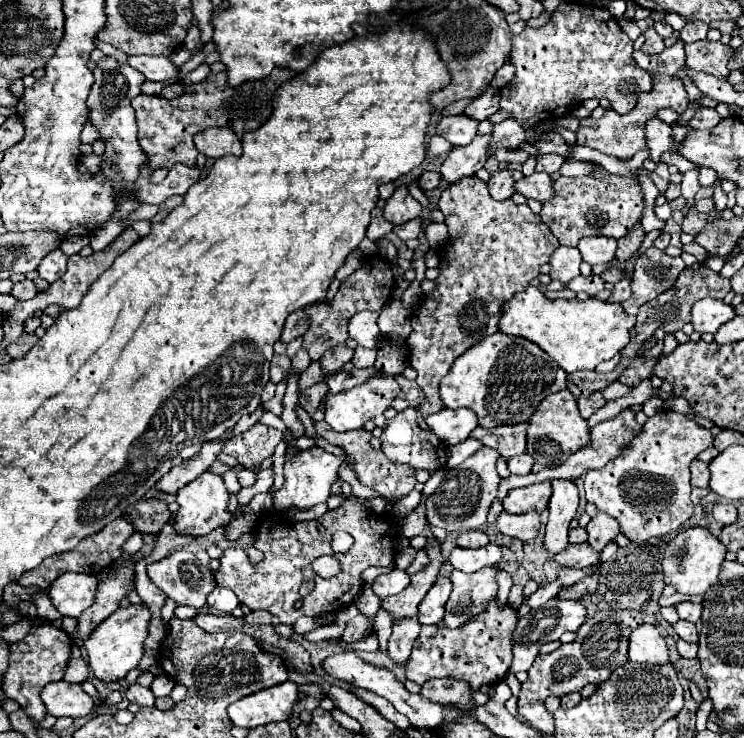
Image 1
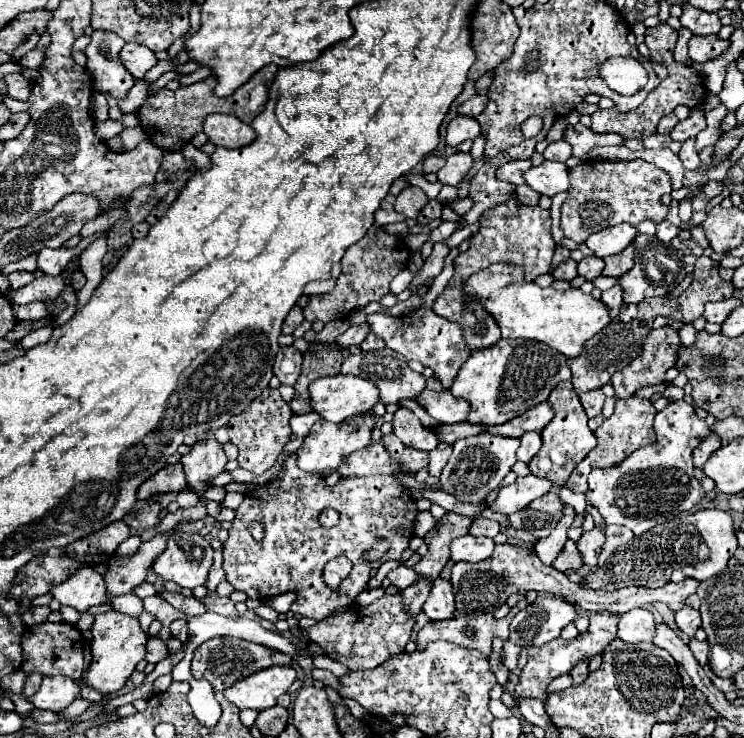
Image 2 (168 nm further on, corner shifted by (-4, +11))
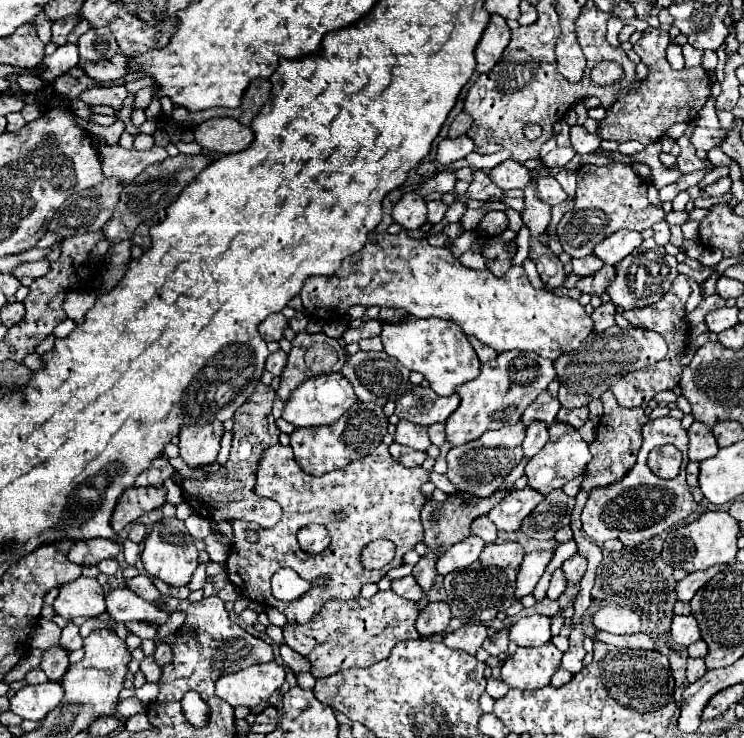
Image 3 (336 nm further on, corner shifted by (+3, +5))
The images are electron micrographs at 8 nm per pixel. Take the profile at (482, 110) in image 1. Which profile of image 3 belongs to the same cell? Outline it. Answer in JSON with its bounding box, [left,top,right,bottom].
[448,112,472,138]

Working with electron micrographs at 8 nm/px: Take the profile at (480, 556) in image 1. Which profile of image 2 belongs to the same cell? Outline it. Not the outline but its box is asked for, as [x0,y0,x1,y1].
[451,534,495,564]

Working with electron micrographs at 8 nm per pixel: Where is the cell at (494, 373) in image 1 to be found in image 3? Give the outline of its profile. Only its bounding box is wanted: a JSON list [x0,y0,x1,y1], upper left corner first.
[446,350,554,448]

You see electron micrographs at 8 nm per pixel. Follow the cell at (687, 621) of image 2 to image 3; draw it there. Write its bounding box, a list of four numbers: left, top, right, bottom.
[672,616,700,646]

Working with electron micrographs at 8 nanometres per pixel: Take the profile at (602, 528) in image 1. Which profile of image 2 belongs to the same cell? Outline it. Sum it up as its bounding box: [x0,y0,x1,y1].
[577,524,605,568]

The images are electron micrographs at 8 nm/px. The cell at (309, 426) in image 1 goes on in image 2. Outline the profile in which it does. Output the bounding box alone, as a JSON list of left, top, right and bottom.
[273,346,303,385]

